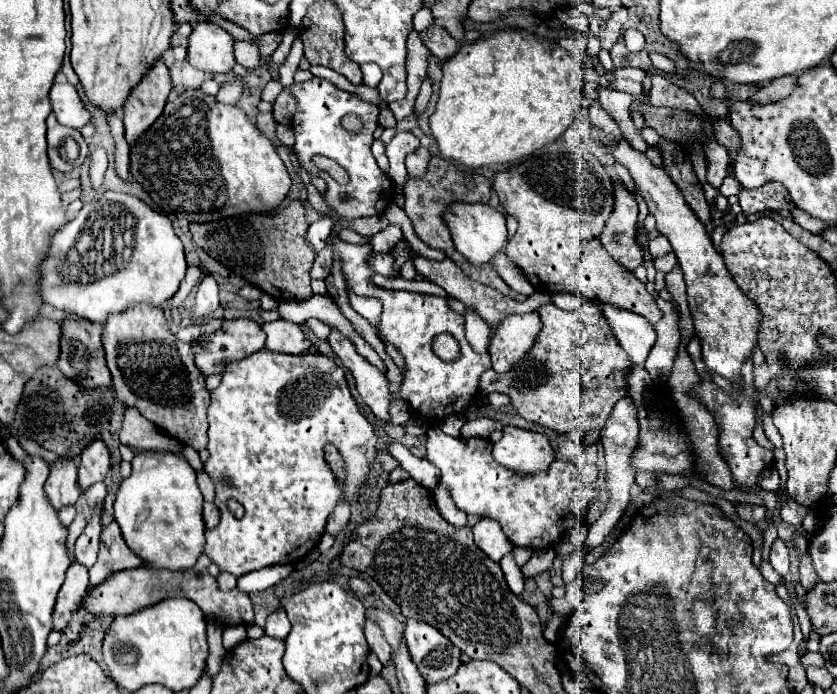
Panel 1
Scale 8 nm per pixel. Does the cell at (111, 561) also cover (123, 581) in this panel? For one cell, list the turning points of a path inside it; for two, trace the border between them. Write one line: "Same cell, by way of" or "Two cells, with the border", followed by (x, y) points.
Two cells, with the border (87, 591), (92, 591), (96, 586), (105, 582), (112, 574), (116, 575), (124, 570), (138, 568), (138, 566), (143, 566), (145, 563)

